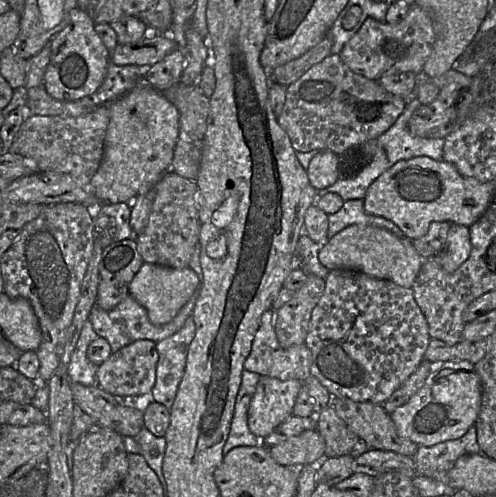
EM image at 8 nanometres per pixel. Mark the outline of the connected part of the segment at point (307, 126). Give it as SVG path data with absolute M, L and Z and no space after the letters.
M331 54L287 87L285 105L277 120L296 151L330 150L339 156L350 147L376 139L387 131L403 113L407 104L408 99L387 92L378 81L353 72L342 61L340 54Z

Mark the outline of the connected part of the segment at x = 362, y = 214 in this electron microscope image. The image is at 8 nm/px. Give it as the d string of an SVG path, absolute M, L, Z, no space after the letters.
M363 200L344 201L342 208L334 214L328 215L328 240L347 227L365 225L385 229L392 234L403 237L402 231L392 221L365 212Z

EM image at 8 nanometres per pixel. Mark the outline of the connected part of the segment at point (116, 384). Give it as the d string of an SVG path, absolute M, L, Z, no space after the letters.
M137 340L112 353L99 365L96 373L96 385L119 399L147 399L155 384L157 363L156 343L151 340Z

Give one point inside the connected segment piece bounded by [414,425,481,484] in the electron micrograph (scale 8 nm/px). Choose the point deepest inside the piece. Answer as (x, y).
(435, 462)

